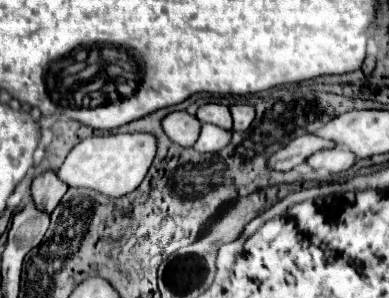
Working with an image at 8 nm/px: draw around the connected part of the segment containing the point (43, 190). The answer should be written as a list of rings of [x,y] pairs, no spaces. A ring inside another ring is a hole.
[[[46,172],[42,176],[36,176],[32,182],[32,202],[42,212],[50,214],[60,204],[66,190],[68,188],[64,188],[60,180],[56,180],[56,172]]]

